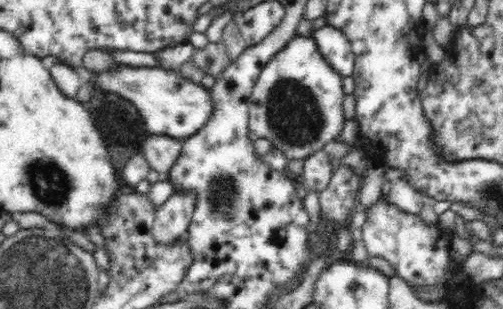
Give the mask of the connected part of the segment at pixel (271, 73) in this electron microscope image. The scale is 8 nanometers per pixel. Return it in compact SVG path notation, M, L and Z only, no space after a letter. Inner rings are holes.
M295 35L268 63L265 63L257 82L253 85L248 108L250 129L260 138L271 140L289 160L303 159L309 153L321 150L327 142L335 141L345 121L342 79L342 76L325 62L313 37Z

